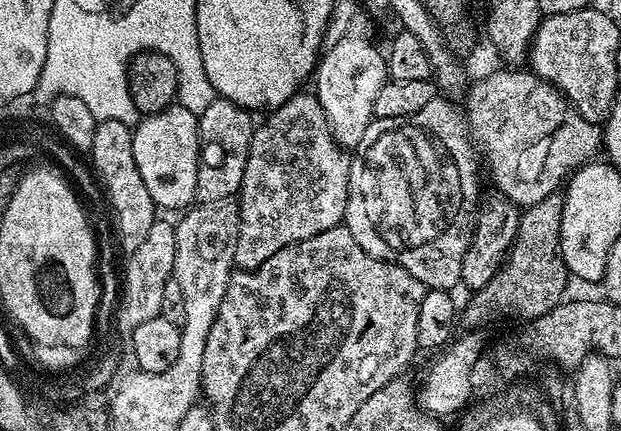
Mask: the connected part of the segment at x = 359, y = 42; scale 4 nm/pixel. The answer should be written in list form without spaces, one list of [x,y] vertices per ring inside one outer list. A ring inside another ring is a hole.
[[[356,20],[338,44],[327,47],[314,71],[314,93],[328,117],[338,145],[355,148],[374,117],[374,96],[389,81],[385,55],[368,39],[368,30]]]

